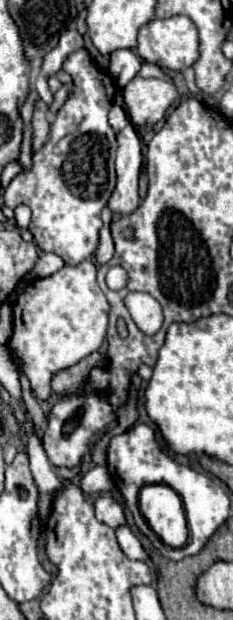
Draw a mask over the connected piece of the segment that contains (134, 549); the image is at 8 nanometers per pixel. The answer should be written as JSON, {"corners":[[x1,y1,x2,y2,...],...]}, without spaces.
{"corners":[[119,526,119,528,115,530,115,534,117,534,119,546,121,546,121,550,127,554,127,558,131,558,131,560,143,560,143,562,149,560,149,556,147,556,147,552,143,550,139,538,129,530,129,526]]}

